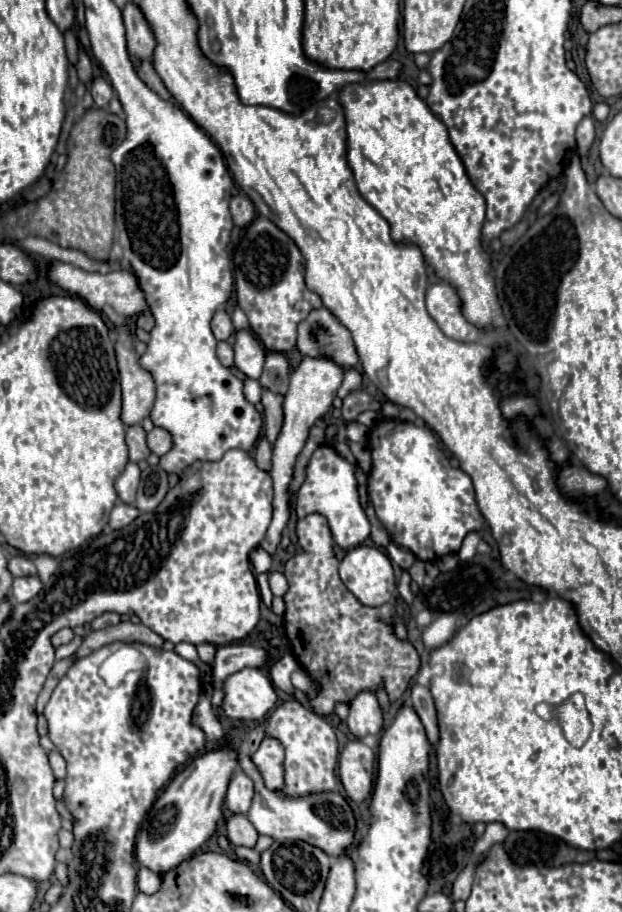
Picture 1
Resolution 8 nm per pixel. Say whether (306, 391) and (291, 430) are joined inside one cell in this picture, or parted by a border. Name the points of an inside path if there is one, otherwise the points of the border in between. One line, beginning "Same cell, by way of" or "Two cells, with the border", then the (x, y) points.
Same cell, by way of (299, 419)

